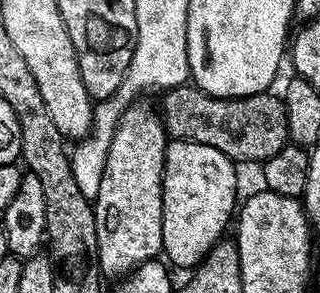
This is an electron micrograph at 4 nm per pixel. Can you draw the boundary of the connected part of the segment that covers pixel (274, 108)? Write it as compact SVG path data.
M187 84L165 91L161 98L162 123L171 139L208 144L234 159L235 163L267 162L290 142L286 104L274 92L247 98L217 98Z

